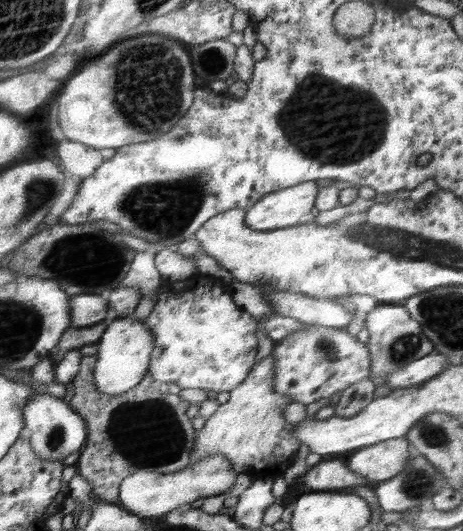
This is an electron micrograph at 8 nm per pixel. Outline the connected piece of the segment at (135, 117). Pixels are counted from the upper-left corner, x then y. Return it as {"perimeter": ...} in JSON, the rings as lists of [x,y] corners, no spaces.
{"perimeter":[[[167,34],[145,35],[145,37],[135,37],[135,39],[127,39],[117,43],[109,53],[101,55],[95,61],[89,61],[87,65],[83,65],[78,69],[77,73],[72,75],[72,78],[67,82],[67,85],[62,89],[63,93],[57,97],[59,103],[59,124],[62,126],[64,133],[69,140],[80,141],[89,147],[95,149],[107,149],[112,147],[119,150],[119,147],[131,145],[131,143],[147,143],[147,141],[155,141],[161,139],[165,133],[169,133],[175,125],[179,125],[179,121],[189,113],[189,109],[193,107],[195,102],[195,87],[197,87],[197,75],[195,75],[196,67],[194,66],[191,53],[187,51],[187,45],[177,38],[170,37]]]}

